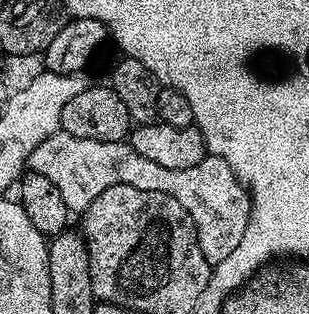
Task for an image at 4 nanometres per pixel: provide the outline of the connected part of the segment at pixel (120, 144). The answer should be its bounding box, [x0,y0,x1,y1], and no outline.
[28,131,253,266]

